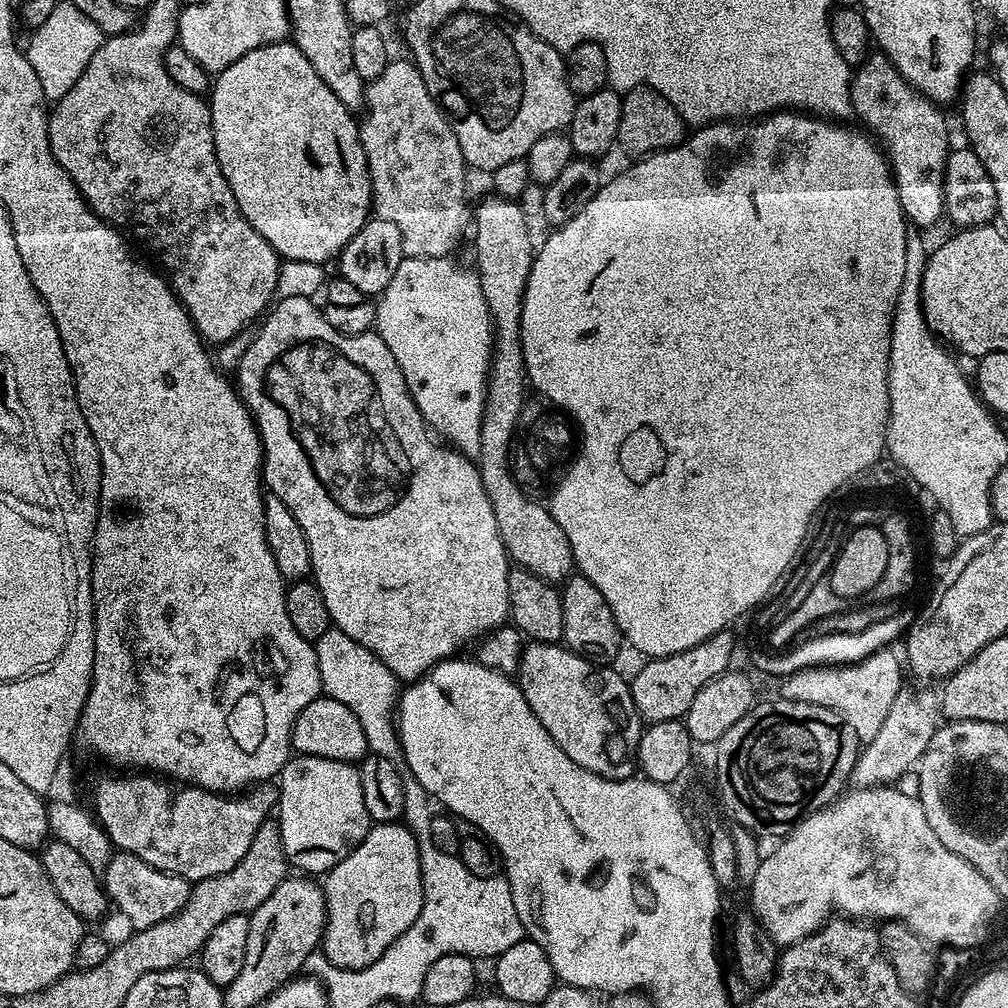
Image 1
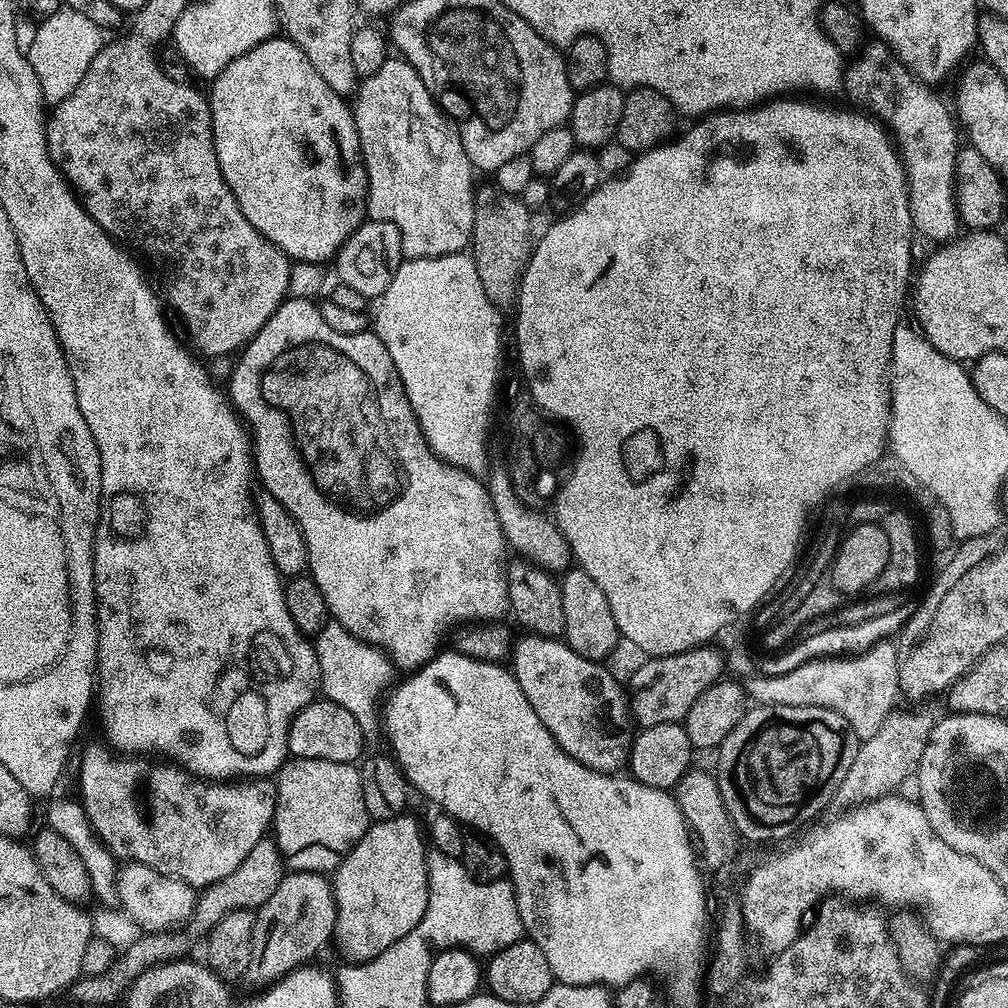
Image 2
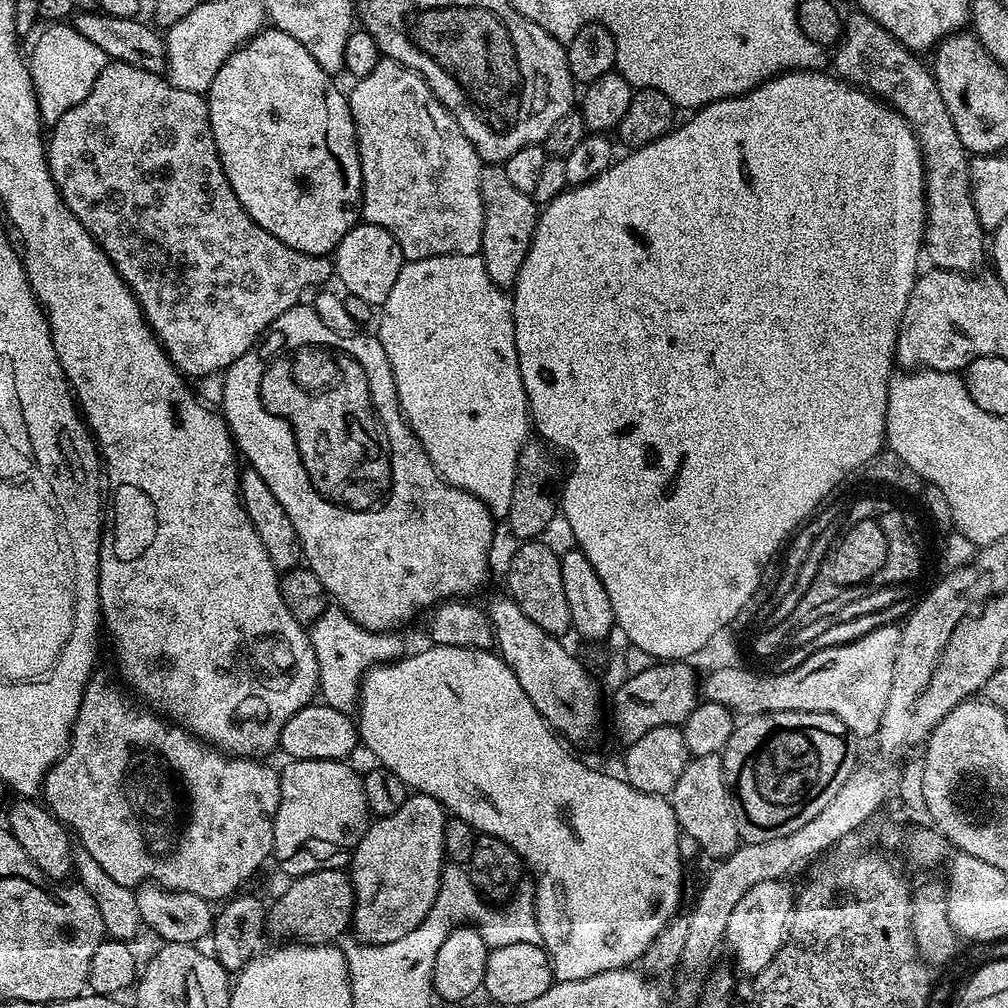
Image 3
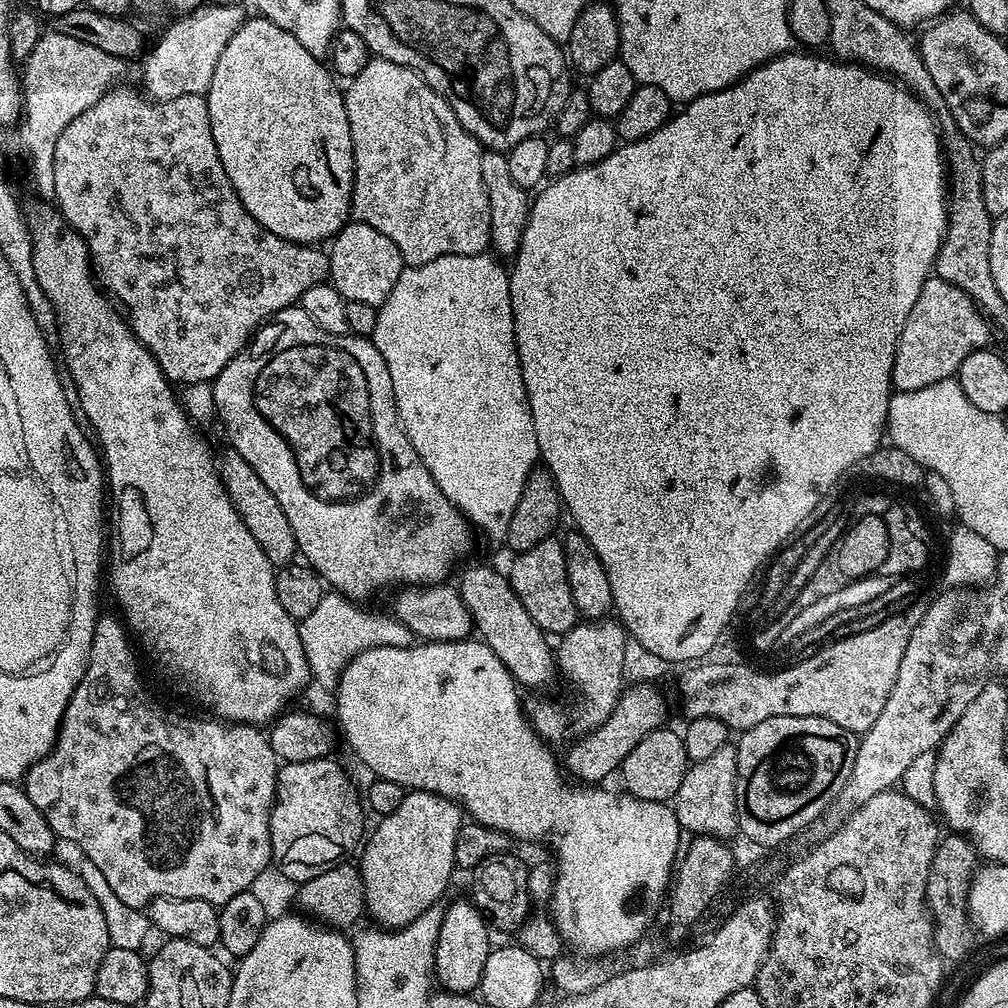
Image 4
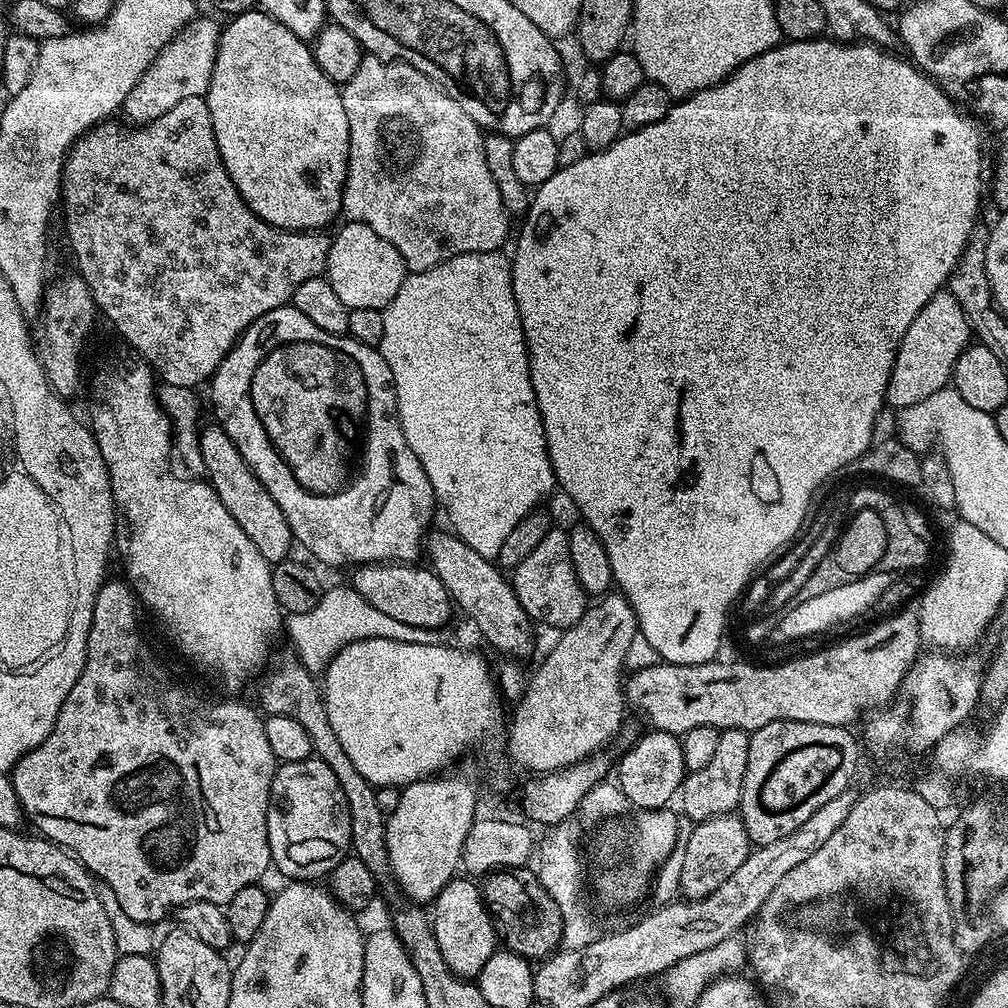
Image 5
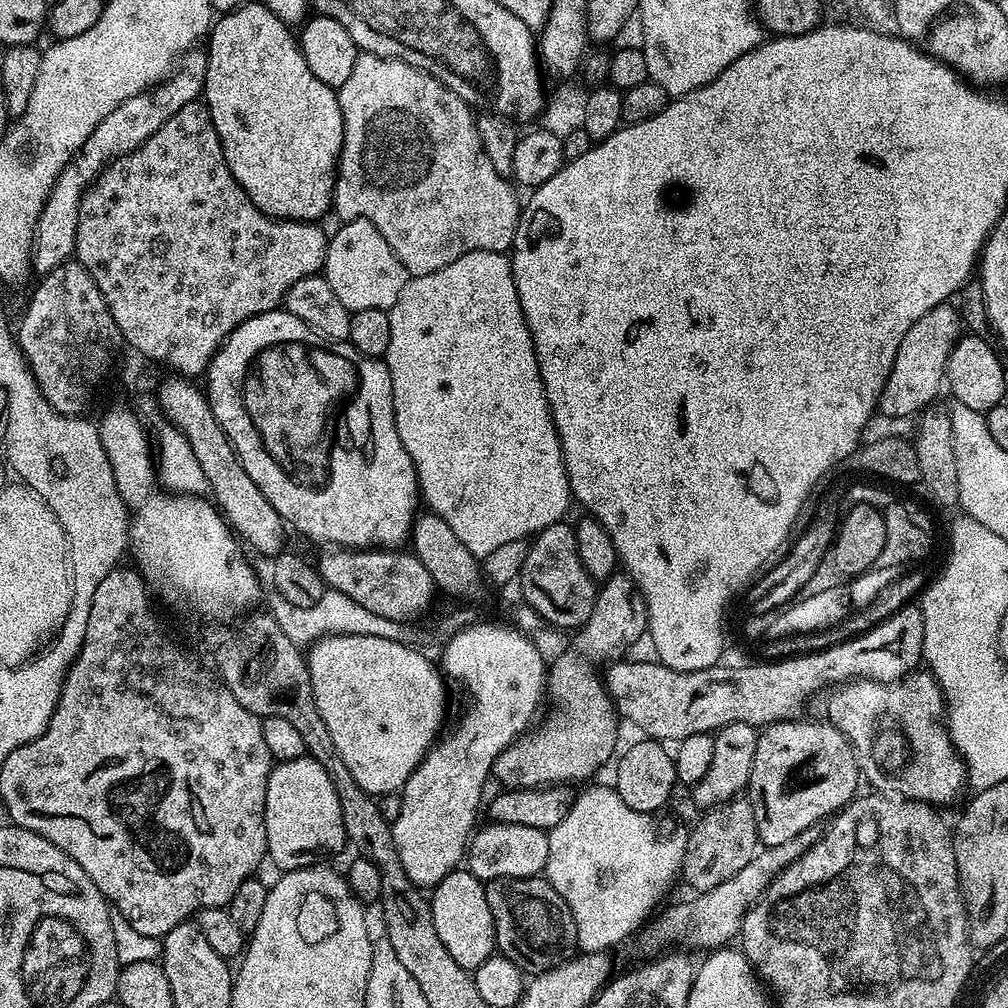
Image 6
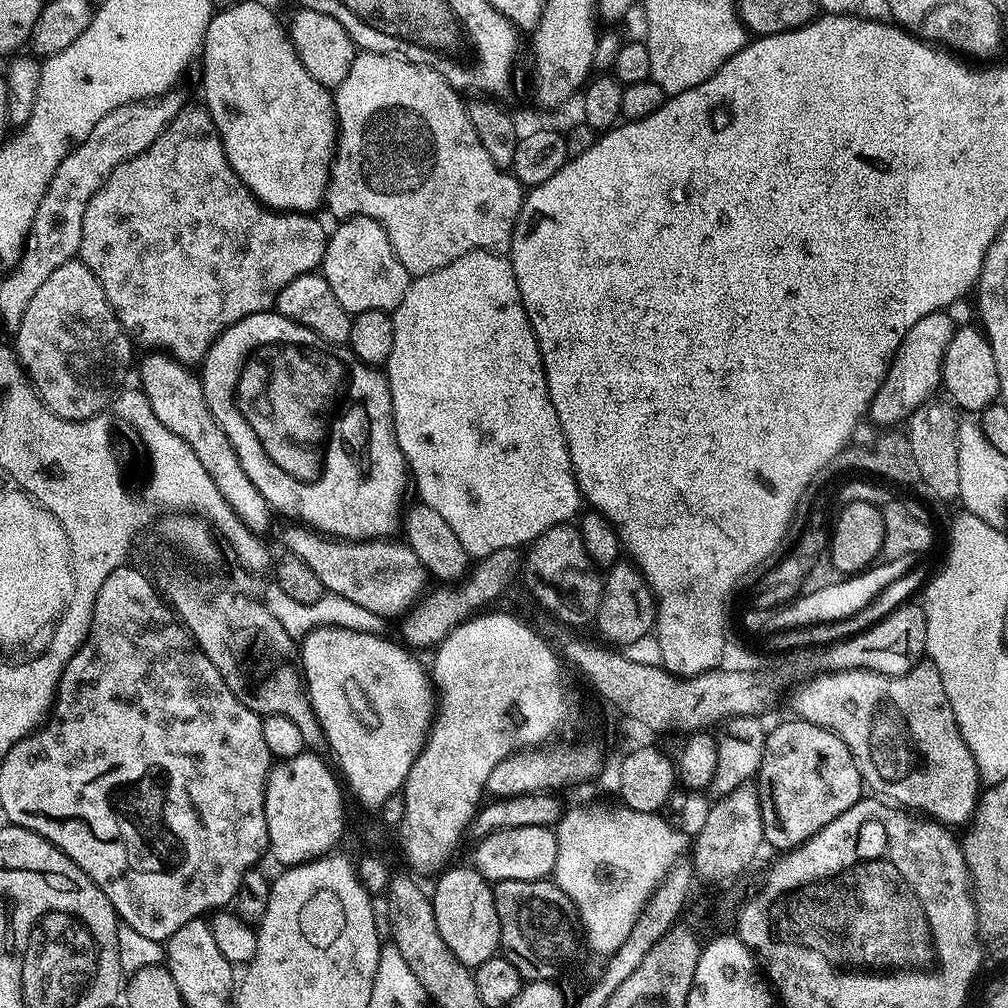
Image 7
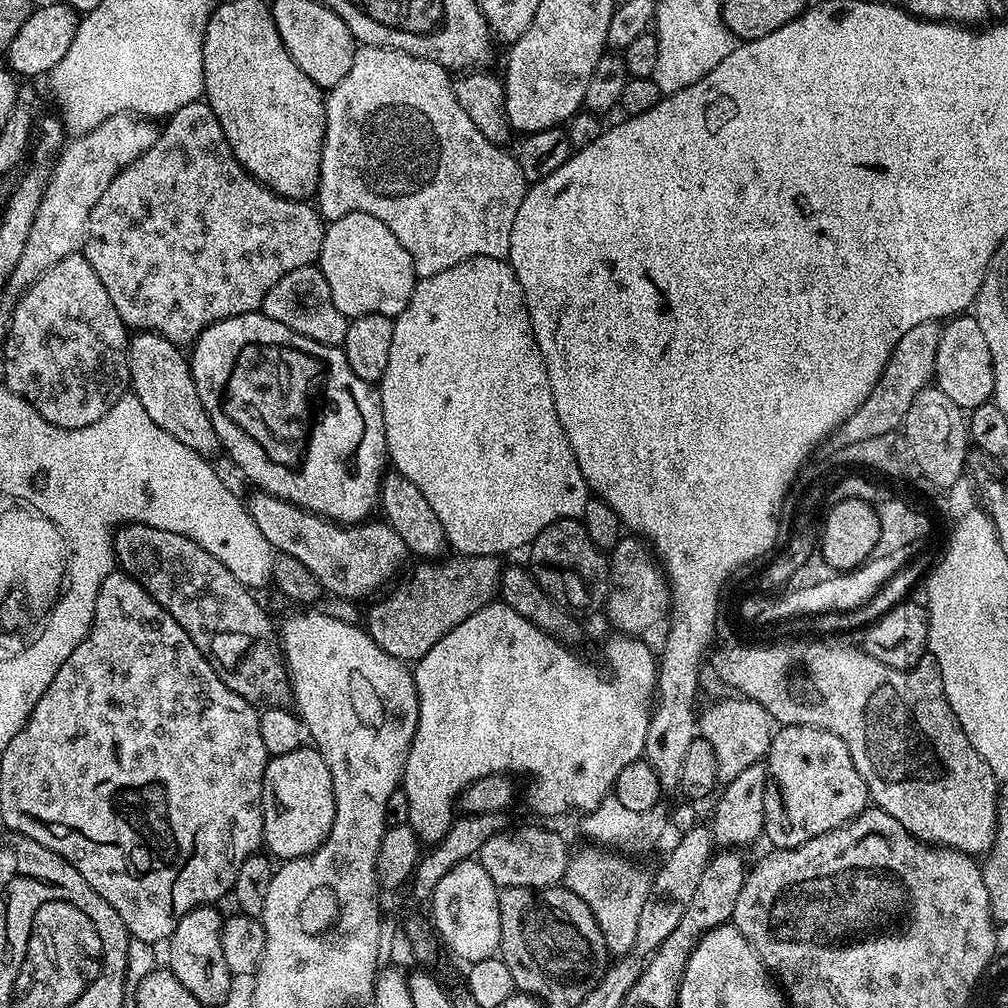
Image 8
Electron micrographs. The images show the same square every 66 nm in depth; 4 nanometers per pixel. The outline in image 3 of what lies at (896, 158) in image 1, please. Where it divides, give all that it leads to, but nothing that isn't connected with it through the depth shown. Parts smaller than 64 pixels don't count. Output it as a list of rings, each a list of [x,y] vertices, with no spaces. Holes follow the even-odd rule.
[[[853,10],[847,13],[842,24],[842,39],[835,49],[836,57],[831,57],[835,75],[841,80],[863,88],[877,100],[889,104],[896,112],[901,112],[904,120],[916,135],[920,143],[920,152],[924,156],[924,199],[928,205],[928,219],[924,230],[926,260],[933,267],[950,269],[953,272],[973,273],[983,260],[986,260],[986,230],[980,224],[978,210],[974,210],[972,201],[972,179],[970,178],[970,153],[964,147],[962,138],[958,138],[958,130],[954,130],[954,118],[950,118],[950,110],[946,110],[946,102],[942,102],[942,90],[938,90],[938,82],[932,74],[931,67],[924,64],[917,53],[912,52],[890,30],[886,30],[877,20],[867,16],[865,12]]]

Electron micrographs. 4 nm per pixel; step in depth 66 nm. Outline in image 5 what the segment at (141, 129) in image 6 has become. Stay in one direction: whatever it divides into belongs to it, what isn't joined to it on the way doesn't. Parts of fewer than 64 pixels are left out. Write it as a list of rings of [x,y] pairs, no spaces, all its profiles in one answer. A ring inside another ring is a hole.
[[[197,15],[154,58],[154,62],[138,78],[138,82],[124,99],[123,115],[128,115],[133,125],[143,126],[154,118],[162,118],[166,110],[178,106],[182,98],[207,97],[212,67],[222,28],[208,16]]]

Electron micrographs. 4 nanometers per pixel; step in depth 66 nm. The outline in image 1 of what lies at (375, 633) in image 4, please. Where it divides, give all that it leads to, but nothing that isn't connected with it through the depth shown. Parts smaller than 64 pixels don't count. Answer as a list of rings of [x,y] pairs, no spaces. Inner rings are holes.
[[[338,627],[329,628],[322,638],[314,642],[318,670],[320,671],[320,687],[323,695],[331,700],[342,702],[342,706],[350,706],[354,710],[354,718],[362,722],[362,730],[366,734],[368,751],[373,756],[385,756],[387,760],[403,761],[404,751],[400,745],[398,731],[398,681],[396,675],[382,663],[366,646],[354,642]]]

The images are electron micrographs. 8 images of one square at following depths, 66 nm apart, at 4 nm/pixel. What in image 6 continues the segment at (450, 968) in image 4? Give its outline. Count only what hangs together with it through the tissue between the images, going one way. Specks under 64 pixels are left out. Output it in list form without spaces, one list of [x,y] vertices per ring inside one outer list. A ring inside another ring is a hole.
[[[457,870],[446,874],[446,878],[442,878],[442,882],[434,885],[430,892],[434,930],[438,930],[442,946],[450,950],[450,958],[469,970],[482,966],[482,962],[497,951],[496,927],[484,886],[485,881],[479,880],[471,871]]]

